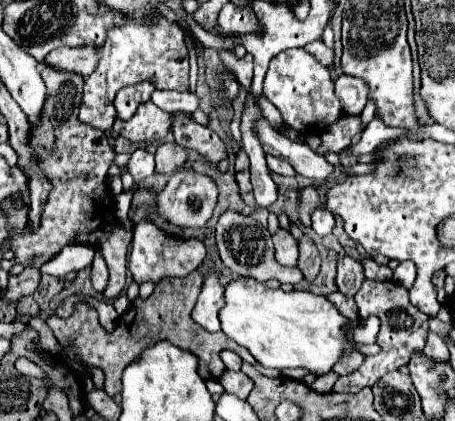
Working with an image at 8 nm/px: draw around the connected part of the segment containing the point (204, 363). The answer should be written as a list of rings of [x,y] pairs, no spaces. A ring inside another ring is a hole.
[[[200,271],[190,273],[190,277],[182,277],[182,279],[172,277],[172,279],[166,279],[166,281],[158,283],[154,293],[148,299],[136,297],[136,301],[126,311],[126,315],[120,317],[118,331],[114,331],[112,335],[104,333],[102,325],[98,323],[98,313],[88,303],[78,303],[74,307],[74,313],[66,321],[56,317],[56,315],[50,315],[46,319],[46,323],[52,329],[58,343],[62,345],[62,349],[66,349],[64,353],[70,361],[94,365],[94,367],[100,367],[104,371],[104,375],[106,375],[104,391],[110,397],[120,393],[120,389],[122,389],[120,383],[122,383],[124,369],[130,363],[134,363],[144,349],[152,347],[158,341],[170,341],[172,345],[180,347],[182,351],[188,351],[188,353],[196,355],[198,357],[198,373],[200,373],[202,379],[206,379],[206,381],[208,379],[220,379],[222,377],[220,351],[222,349],[242,351],[242,347],[234,345],[224,333],[206,333],[200,325],[196,325],[192,321],[190,313],[192,313],[194,303],[198,299],[200,287],[202,287]]]

